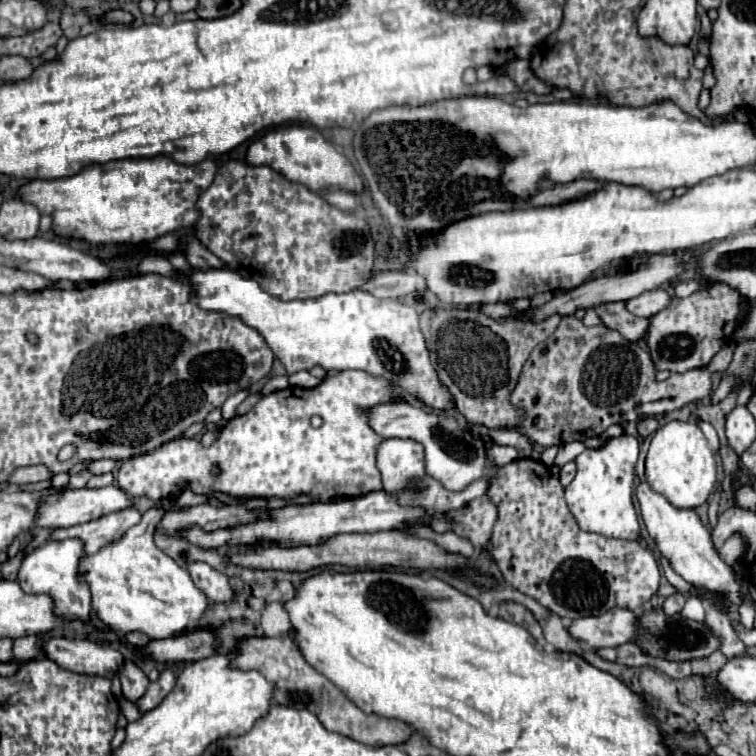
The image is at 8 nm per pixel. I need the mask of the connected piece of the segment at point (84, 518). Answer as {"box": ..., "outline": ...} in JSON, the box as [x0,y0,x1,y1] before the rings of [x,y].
{"box":[37,486,133,528],"outline":[[[105,486],[105,488],[83,488],[83,490],[65,490],[59,496],[49,496],[39,510],[39,518],[37,518],[37,526],[45,526],[45,528],[69,528],[75,524],[83,524],[83,522],[91,522],[97,520],[101,516],[107,516],[111,512],[117,510],[125,510],[125,508],[133,508],[133,498],[121,490],[119,486]]]}

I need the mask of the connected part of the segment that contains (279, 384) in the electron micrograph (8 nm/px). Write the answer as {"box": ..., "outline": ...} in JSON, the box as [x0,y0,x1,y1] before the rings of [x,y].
{"box":[261,376,289,395],"outline":[[[278,376],[269,379],[261,390],[262,395],[268,395],[272,392],[283,390],[289,386],[288,376]]]}

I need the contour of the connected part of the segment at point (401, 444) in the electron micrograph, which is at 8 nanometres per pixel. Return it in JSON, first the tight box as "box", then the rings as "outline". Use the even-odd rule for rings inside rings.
{"box":[377,438,425,494],"outline":[[[385,438],[377,446],[377,468],[383,478],[383,490],[389,494],[397,492],[411,478],[425,474],[425,448],[421,442]]]}

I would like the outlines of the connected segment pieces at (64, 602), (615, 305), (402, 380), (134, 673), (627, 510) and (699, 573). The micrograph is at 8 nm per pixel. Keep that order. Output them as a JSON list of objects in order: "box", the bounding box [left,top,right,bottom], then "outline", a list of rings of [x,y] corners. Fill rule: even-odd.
[{"box":[19,538,91,622],"outline":[[[67,538],[61,542],[47,542],[31,550],[19,568],[19,586],[29,594],[49,594],[55,600],[55,612],[67,620],[79,618],[89,622],[91,594],[85,580],[79,578],[79,564],[85,556],[85,542],[79,538]]]},{"box":[595,302,649,342],"outline":[[[611,302],[595,308],[599,312],[599,318],[603,320],[605,326],[617,330],[623,338],[635,342],[645,336],[649,318],[637,318],[635,314],[625,310],[625,302]]]},{"box":[189,270,453,410],"outline":[[[207,270],[189,274],[197,290],[195,302],[205,310],[239,316],[253,326],[269,344],[273,354],[285,364],[287,374],[321,366],[329,370],[363,370],[377,378],[387,378],[427,408],[449,410],[453,394],[437,378],[429,360],[429,350],[419,328],[419,314],[413,306],[395,298],[375,298],[369,292],[325,294],[311,300],[281,300],[261,290],[259,282],[243,278],[235,270]]]},{"box":[119,660,149,702],"outline":[[[125,660],[123,668],[119,670],[119,678],[121,678],[121,686],[123,686],[123,696],[127,700],[137,702],[141,696],[145,696],[145,690],[149,686],[149,680],[141,672],[141,668],[137,668],[133,662]]]},{"box":[565,434,639,540],"outline":[[[627,434],[607,440],[601,448],[585,448],[577,458],[577,474],[573,482],[565,488],[565,500],[579,522],[587,532],[597,532],[611,538],[637,540],[639,536],[639,518],[633,506],[633,476],[635,462],[639,456],[639,442]]]},{"box":[637,480,741,604],"outline":[[[641,480],[637,486],[637,498],[639,498],[641,516],[647,526],[647,532],[655,540],[657,550],[671,562],[673,570],[679,576],[683,576],[689,584],[705,586],[713,592],[723,592],[723,594],[727,594],[729,602],[741,604],[741,588],[733,576],[733,570],[731,570],[731,566],[727,566],[723,562],[723,558],[715,550],[715,546],[711,542],[711,532],[699,520],[699,516],[693,510],[675,508],[665,496],[655,494],[645,480]]]}]

